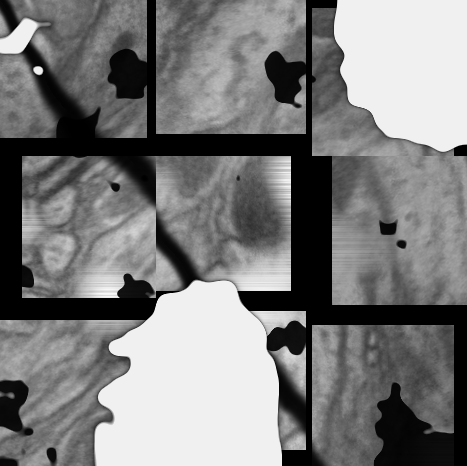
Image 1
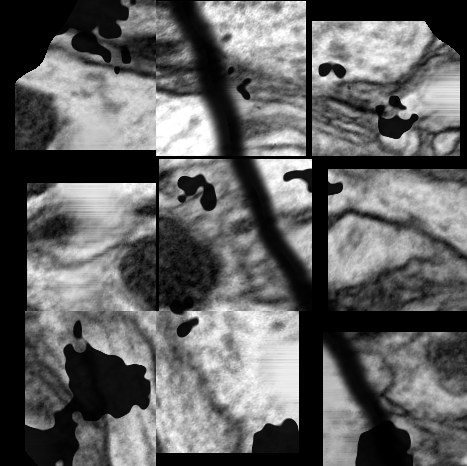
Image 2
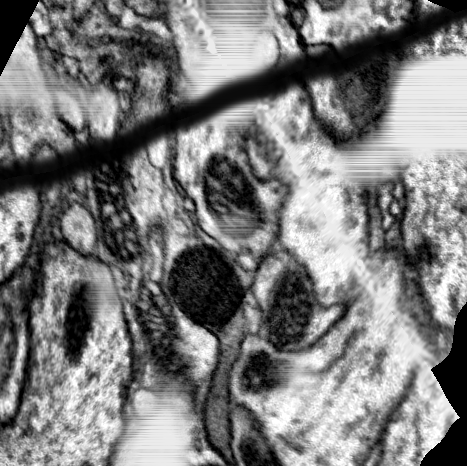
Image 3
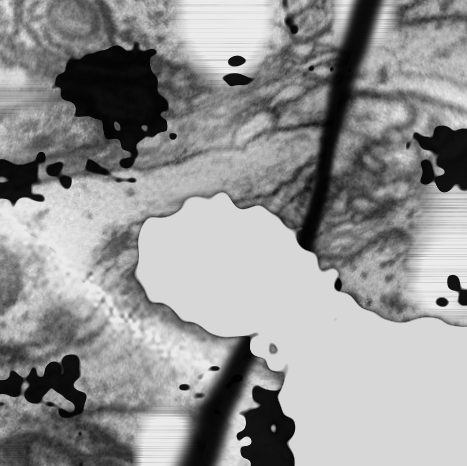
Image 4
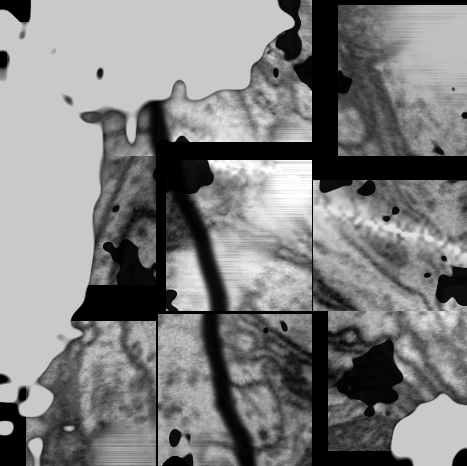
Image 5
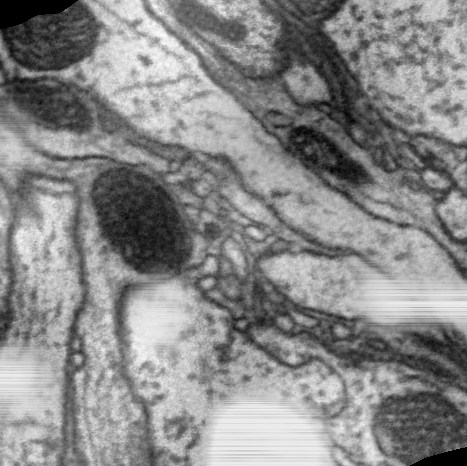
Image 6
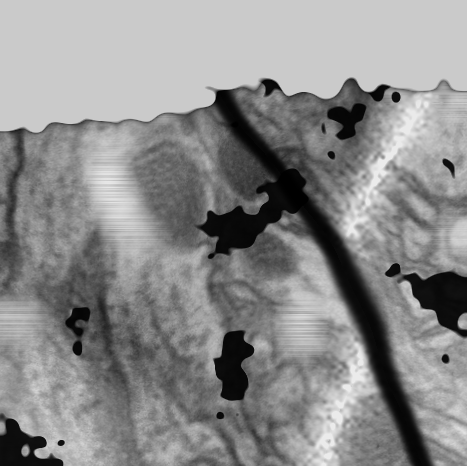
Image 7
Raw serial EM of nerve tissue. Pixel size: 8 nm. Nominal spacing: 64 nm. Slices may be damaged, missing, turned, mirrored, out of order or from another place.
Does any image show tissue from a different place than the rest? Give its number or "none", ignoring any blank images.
none

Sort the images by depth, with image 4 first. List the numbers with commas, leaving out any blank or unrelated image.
4, 2, 6, 5, 1, 7, 3

